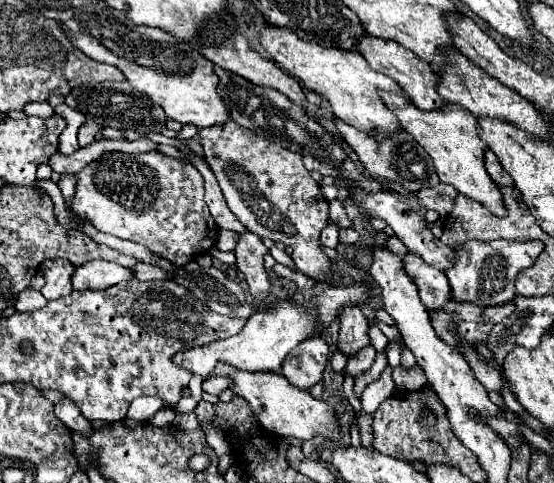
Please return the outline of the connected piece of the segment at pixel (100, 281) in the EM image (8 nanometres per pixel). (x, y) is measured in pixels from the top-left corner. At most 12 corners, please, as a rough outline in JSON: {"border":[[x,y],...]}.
{"border":[[110,261],[76,265],[76,291],[106,289],[132,279],[128,267]]}

